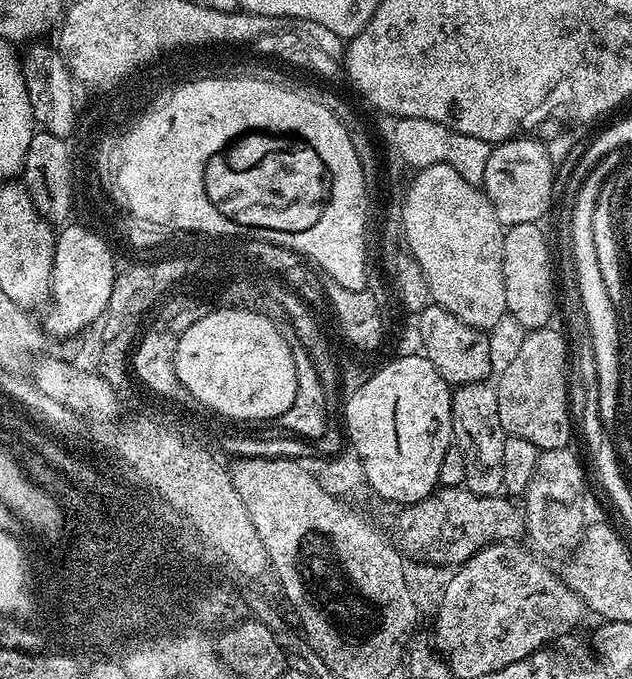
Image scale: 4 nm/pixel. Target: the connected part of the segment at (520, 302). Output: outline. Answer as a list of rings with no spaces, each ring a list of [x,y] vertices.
[[[539,223],[514,224],[504,233],[502,274],[506,282],[506,302],[524,330],[543,328],[554,316],[554,256],[545,240],[545,229]]]

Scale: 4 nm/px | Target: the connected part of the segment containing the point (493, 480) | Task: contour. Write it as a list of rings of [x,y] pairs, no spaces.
[[[491,383],[461,384],[452,393],[452,438],[466,465],[463,487],[476,496],[494,496],[503,489],[503,452],[506,433],[498,418],[498,394]]]

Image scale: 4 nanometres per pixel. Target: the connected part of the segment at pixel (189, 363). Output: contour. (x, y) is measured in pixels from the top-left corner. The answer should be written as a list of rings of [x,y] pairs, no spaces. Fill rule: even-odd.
[[[217,308],[194,322],[176,341],[174,370],[189,396],[197,399],[209,413],[219,408],[226,412],[228,420],[275,421],[296,397],[297,357],[292,357],[292,348],[280,328],[271,320],[271,315],[260,311],[240,308]]]

